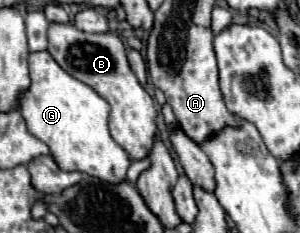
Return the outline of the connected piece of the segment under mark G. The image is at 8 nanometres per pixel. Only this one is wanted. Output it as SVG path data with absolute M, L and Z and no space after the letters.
M47 50L29 54L29 76L31 76L31 86L19 96L19 112L27 122L27 130L49 146L51 156L55 158L59 168L85 172L89 176L97 176L99 180L105 180L111 184L123 182L125 172L129 168L129 154L109 134L109 128L107 128L109 104L93 88L69 76Z

